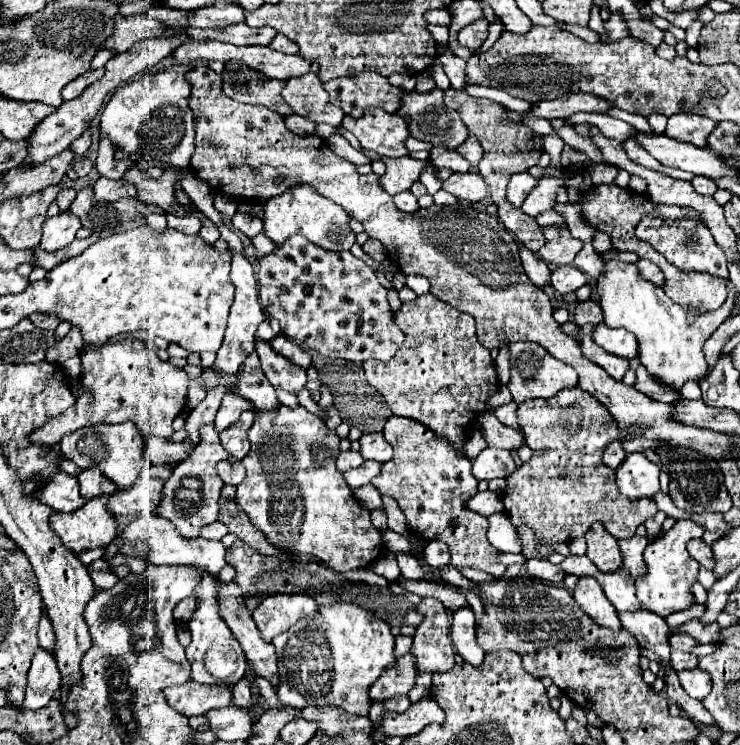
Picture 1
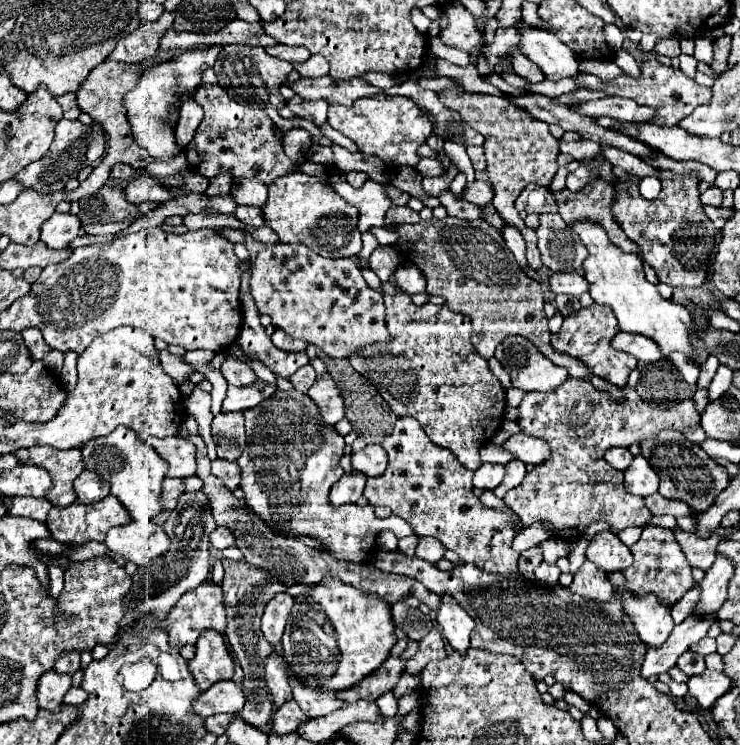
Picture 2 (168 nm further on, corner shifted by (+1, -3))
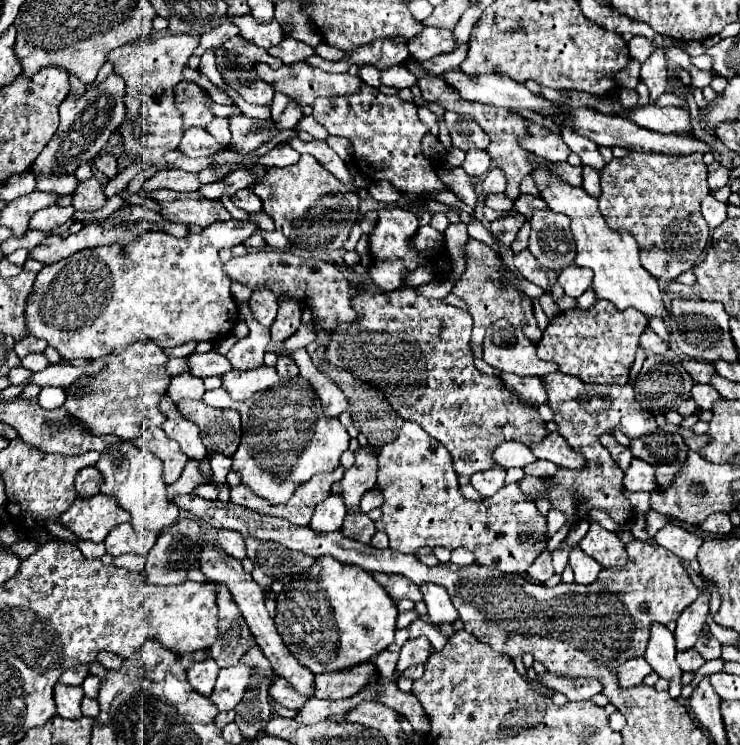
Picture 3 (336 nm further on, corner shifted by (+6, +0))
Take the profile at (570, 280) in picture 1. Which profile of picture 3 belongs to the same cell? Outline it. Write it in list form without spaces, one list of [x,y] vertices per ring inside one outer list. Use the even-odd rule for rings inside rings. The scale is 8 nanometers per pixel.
[[[570,265],[570,267],[560,271],[558,283],[562,285],[566,295],[580,297],[592,283],[592,271],[590,269],[582,269],[578,265]]]

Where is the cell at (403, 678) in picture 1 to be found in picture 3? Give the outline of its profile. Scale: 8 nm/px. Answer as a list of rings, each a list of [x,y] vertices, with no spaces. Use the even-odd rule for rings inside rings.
[[[368,661],[360,667],[350,667],[348,671],[334,671],[316,675],[316,697],[318,699],[348,699],[368,685],[368,679],[378,673],[378,667]]]

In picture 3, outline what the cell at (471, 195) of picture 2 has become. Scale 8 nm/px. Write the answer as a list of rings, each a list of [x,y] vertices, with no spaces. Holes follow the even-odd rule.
[[[500,169],[488,171],[480,183],[480,189],[482,189],[482,195],[486,195],[486,197],[494,195],[494,193],[504,193],[504,189],[506,189],[504,171],[500,171]]]

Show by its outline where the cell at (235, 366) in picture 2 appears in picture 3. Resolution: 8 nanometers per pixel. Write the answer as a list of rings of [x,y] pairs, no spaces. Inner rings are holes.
[[[214,351],[208,353],[192,353],[188,355],[188,365],[190,373],[196,377],[208,377],[208,375],[224,375],[232,371],[230,361],[224,355],[218,355]]]

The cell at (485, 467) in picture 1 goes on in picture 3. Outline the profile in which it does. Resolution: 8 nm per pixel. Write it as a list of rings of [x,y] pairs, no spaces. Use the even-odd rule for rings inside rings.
[[[496,465],[496,467],[492,467],[492,469],[474,473],[470,479],[472,479],[472,487],[474,487],[482,497],[492,497],[498,489],[502,489],[504,477],[506,477],[506,469],[500,467],[500,465]]]

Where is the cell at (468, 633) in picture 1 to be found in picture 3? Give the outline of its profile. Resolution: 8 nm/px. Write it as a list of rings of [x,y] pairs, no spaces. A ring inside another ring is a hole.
[[[434,583],[420,585],[420,591],[424,595],[424,603],[428,607],[428,617],[434,625],[452,625],[458,619],[458,611],[450,601],[450,595],[444,591],[444,587]]]

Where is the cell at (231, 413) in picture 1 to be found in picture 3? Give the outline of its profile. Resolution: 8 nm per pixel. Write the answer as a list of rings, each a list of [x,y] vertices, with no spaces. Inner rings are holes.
[[[258,367],[252,371],[230,371],[228,375],[222,377],[222,387],[228,391],[228,395],[234,401],[244,401],[250,399],[256,391],[270,389],[280,381],[278,373],[274,367]]]

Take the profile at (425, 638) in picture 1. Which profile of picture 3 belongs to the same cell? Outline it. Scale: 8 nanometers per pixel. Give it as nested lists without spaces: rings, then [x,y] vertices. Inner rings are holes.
[[[416,637],[416,639],[408,639],[400,651],[400,659],[396,665],[396,671],[402,673],[404,669],[418,665],[418,663],[426,663],[430,657],[430,641],[426,637]]]

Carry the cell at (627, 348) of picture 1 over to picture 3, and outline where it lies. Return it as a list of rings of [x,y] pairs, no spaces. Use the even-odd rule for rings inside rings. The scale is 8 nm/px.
[[[646,329],[644,335],[640,335],[640,347],[646,353],[654,353],[654,355],[664,355],[668,351],[668,347],[662,343],[662,339],[652,329]]]

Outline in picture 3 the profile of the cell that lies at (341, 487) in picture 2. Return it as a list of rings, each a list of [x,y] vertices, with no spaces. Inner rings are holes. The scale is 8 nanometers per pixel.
[[[328,493],[328,499],[324,499],[324,503],[316,505],[314,517],[310,521],[310,527],[318,533],[322,531],[336,531],[342,527],[344,515],[346,515],[346,507],[344,501],[338,499],[340,495],[332,495]]]

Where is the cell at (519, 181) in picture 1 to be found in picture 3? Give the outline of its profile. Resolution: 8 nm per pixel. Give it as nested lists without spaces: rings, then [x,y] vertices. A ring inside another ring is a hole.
[[[520,195],[516,201],[514,201],[514,209],[518,213],[522,213],[526,219],[532,217],[532,211],[536,207],[546,207],[544,199],[538,199],[538,197],[532,197],[532,195]]]

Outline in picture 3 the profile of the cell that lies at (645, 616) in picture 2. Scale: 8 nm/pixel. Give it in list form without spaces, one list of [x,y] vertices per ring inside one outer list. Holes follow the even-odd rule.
[[[652,623],[650,627],[650,641],[646,647],[646,661],[652,665],[652,669],[670,683],[670,697],[678,699],[680,697],[680,667],[674,661],[676,647],[674,647],[674,635],[658,623]]]

